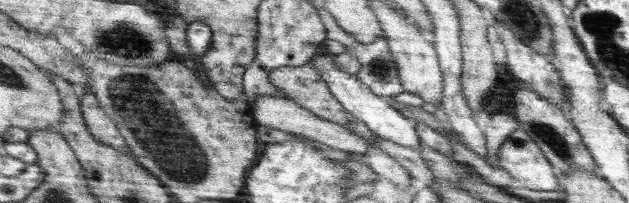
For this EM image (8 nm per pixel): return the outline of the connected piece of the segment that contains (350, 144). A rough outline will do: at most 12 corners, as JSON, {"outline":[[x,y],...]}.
{"outline":[[256,98],[258,125],[363,155],[367,139],[289,99]]}

